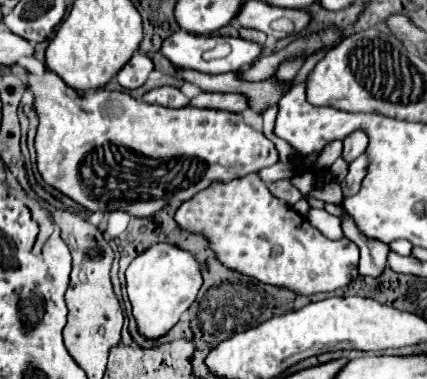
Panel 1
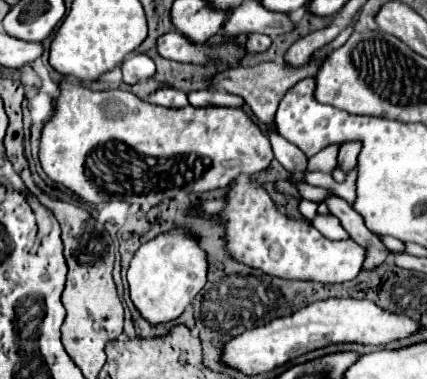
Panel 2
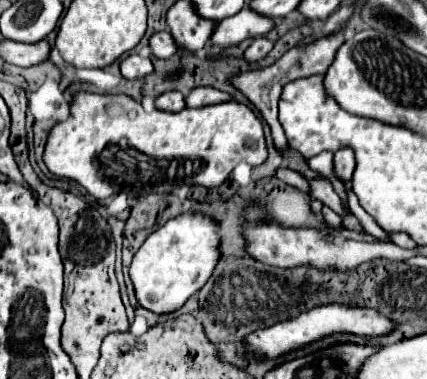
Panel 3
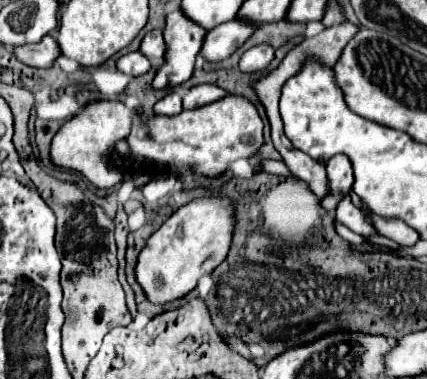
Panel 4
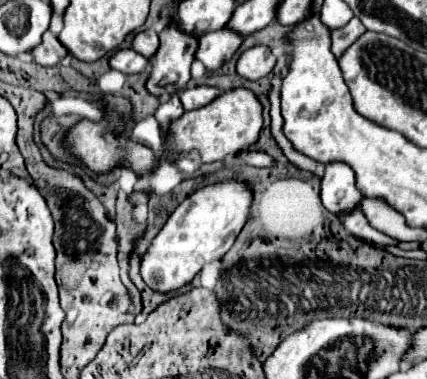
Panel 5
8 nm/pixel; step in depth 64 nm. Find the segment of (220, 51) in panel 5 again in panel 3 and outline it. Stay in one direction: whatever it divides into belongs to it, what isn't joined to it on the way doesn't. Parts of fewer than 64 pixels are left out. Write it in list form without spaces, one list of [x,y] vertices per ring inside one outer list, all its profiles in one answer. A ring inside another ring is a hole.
[[[248,4],[234,16],[224,18],[218,22],[214,34],[212,34],[212,44],[216,48],[228,48],[240,44],[244,38],[254,38],[270,32],[276,26],[274,18],[260,16],[256,10],[252,10]]]

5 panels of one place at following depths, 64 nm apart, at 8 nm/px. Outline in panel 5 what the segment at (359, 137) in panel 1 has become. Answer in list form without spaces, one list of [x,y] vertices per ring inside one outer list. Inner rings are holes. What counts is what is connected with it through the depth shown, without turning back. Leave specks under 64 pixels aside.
[[[332,162],[326,166],[324,178],[322,178],[322,192],[320,192],[322,204],[328,212],[348,212],[360,208],[360,200],[364,198],[356,188],[354,172],[344,162]]]

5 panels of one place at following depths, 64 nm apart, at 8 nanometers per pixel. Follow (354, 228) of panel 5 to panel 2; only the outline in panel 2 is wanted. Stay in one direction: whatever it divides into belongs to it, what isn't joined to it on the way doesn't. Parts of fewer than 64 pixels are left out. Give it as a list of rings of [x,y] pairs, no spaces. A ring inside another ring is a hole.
[[[329,145],[318,154],[308,159],[307,169],[309,171],[324,170],[332,172],[337,165],[337,156],[339,152],[339,145]]]

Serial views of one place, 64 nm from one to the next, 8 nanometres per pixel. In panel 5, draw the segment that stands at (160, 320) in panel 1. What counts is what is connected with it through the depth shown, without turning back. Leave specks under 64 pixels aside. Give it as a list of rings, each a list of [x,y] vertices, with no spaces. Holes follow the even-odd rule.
[[[230,180],[206,186],[188,196],[166,220],[162,230],[152,240],[150,248],[142,254],[140,274],[148,288],[168,294],[184,288],[202,270],[204,264],[224,258],[232,248],[238,232],[248,220],[252,194],[244,182]]]

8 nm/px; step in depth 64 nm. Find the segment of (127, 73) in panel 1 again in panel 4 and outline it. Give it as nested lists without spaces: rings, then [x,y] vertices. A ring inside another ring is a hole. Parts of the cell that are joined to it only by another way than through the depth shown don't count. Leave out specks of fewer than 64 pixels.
[[[130,52],[130,54],[124,54],[120,60],[118,60],[118,70],[128,74],[128,76],[142,76],[150,70],[150,62],[148,58],[142,54],[142,52]]]

